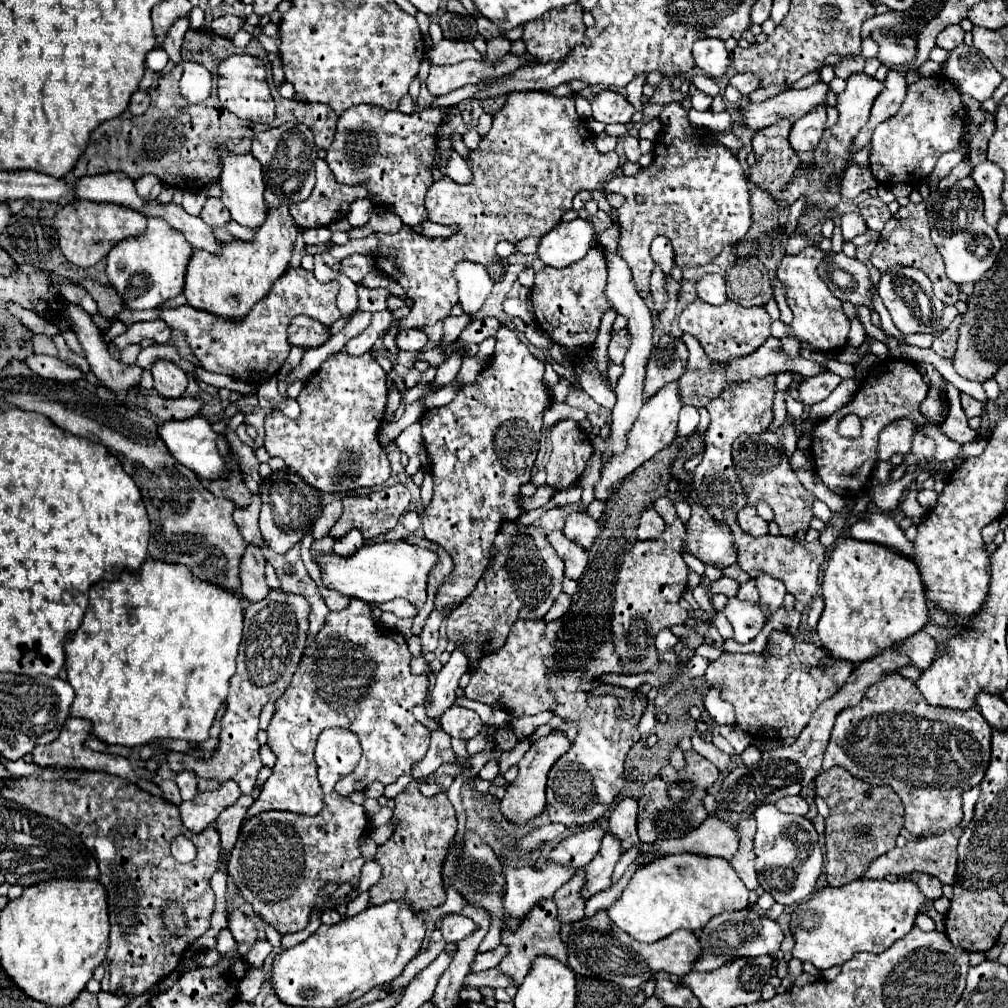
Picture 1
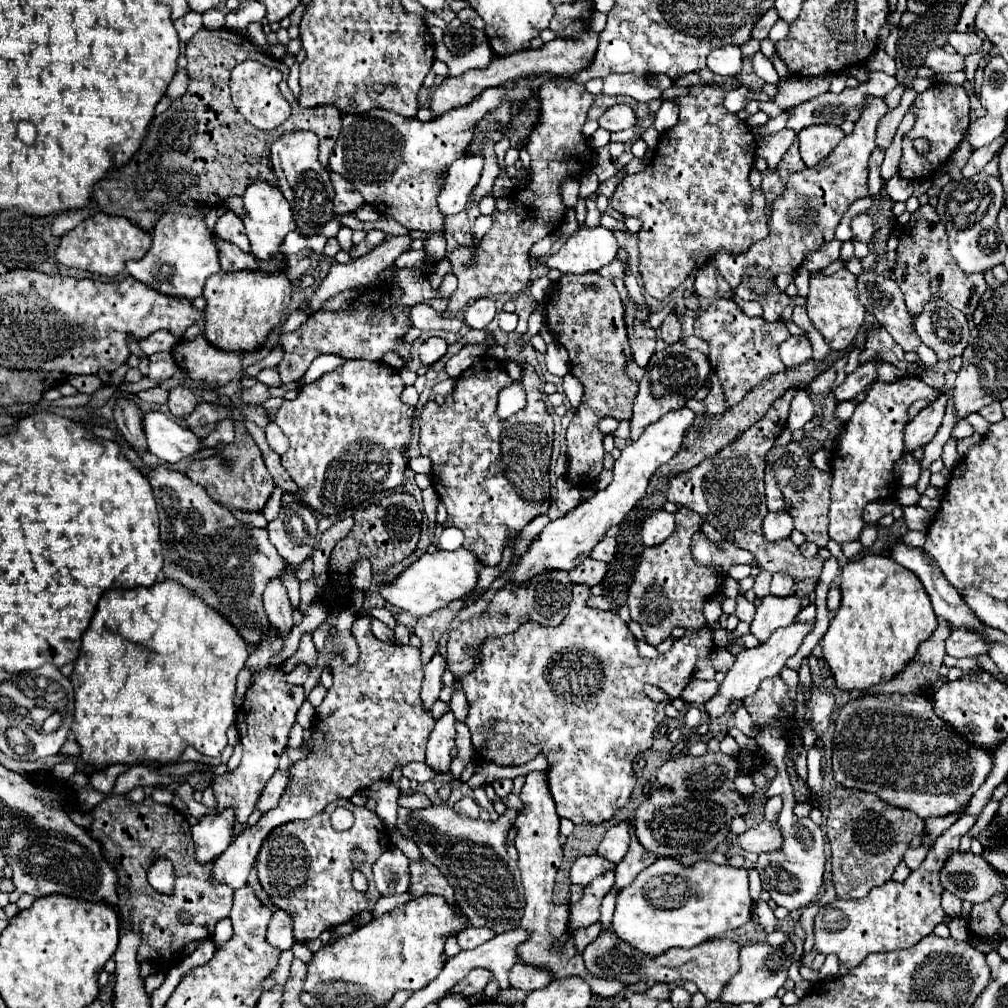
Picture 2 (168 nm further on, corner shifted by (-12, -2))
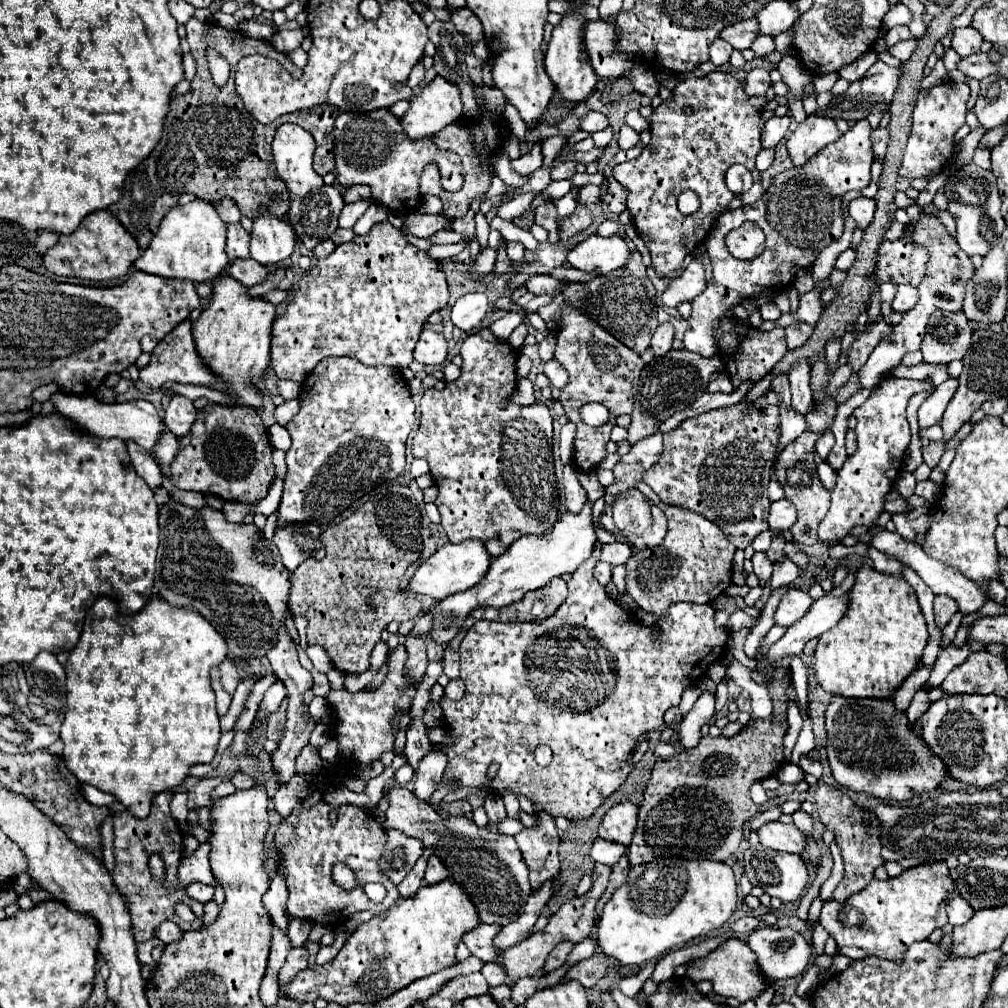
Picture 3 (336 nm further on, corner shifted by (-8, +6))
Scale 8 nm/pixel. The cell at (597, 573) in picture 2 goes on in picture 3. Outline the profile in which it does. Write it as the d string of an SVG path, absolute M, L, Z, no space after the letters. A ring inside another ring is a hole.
M596 562L596 566L594 566L594 576L596 576L596 580L604 586L604 584L608 584L608 582L612 580L612 568L610 568L608 564Z

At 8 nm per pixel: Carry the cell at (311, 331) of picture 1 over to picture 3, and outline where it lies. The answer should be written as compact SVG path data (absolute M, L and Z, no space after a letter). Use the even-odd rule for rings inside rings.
M380 222L372 226L366 236L358 236L348 244L336 246L332 254L320 258L318 264L300 280L286 312L274 320L270 366L278 378L294 380L298 384L326 356L350 356L368 366L386 364L406 368L412 362L422 322L446 304L448 284L438 262L428 258L424 250L412 246L390 222Z

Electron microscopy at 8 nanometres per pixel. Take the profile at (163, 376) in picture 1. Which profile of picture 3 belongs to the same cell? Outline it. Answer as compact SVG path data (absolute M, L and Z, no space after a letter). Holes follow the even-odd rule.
M174 394L164 412L164 422L166 422L168 430L172 434L176 434L178 438L182 438L188 434L194 418L196 418L196 408L194 408L192 400L186 396Z

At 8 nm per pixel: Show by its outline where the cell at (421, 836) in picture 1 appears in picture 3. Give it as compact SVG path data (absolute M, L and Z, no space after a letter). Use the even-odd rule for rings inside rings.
M406 763L396 771L394 777L398 784L404 785L410 782L414 775L415 770L408 763Z

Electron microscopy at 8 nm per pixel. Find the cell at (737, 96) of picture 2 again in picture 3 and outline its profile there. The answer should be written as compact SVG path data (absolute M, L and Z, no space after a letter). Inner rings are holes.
M754 68L746 74L746 80L744 80L744 90L746 94L750 96L760 96L760 94L766 94L766 90L770 88L770 74L762 68Z

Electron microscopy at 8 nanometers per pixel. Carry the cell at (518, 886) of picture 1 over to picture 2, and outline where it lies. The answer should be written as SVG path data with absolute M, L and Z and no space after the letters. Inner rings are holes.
M580 856L572 870L570 870L570 882L572 884L580 884L580 886L588 886L596 876L608 872L608 870L614 870L616 864L606 860L604 856Z

